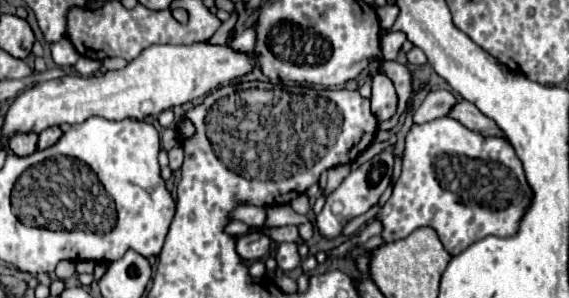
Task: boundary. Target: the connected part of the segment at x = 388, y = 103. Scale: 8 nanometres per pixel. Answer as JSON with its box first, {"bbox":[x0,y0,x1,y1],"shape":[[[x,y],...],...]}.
{"bbox":[371,69,397,121],"shape":[[[379,69],[373,75],[373,95],[371,95],[371,111],[375,113],[377,121],[385,121],[393,117],[397,109],[397,93],[393,81]]]}

